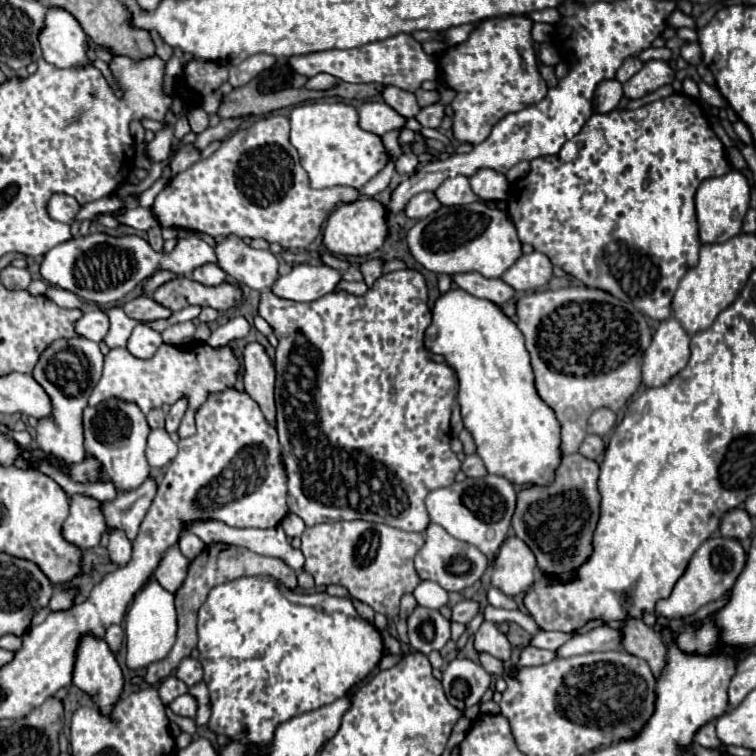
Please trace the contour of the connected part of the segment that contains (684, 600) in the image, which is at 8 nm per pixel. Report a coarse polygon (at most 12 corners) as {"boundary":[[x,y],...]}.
{"boundary":[[709,537],[655,613],[685,617],[735,585],[737,539]]}

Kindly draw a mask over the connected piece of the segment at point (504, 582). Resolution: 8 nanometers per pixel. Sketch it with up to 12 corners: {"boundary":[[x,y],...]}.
{"boundary":[[519,537],[497,553],[491,585],[509,597],[535,583],[537,561]]}

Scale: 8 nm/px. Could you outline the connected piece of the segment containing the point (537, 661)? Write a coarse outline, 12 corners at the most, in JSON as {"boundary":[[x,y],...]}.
{"boundary":[[523,649],[519,663],[510,670],[515,675],[523,665],[543,665],[557,657],[555,651]]}

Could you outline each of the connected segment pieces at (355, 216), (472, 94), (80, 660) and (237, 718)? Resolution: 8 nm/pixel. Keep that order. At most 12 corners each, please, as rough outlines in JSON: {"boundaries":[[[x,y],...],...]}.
{"boundaries":[[[371,197],[339,205],[323,243],[363,257],[389,235],[387,207]],[[527,15],[483,19],[435,55],[453,135],[481,143],[539,103]],[[85,635],[73,685],[109,715],[123,673],[107,643]],[[271,577],[199,611],[209,729],[265,747],[381,661],[349,599]]]}

